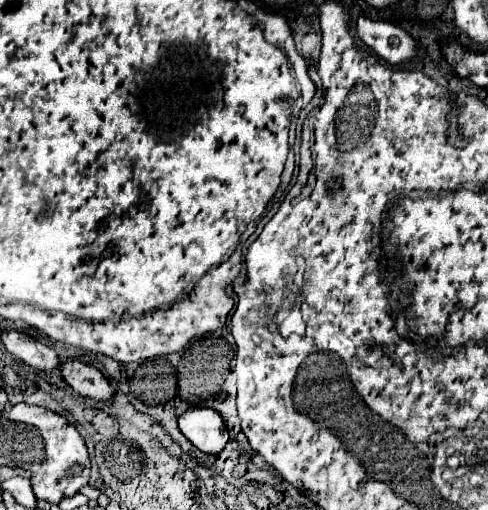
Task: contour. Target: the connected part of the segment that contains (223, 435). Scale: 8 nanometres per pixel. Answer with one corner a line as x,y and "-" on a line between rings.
210,407
188,409
178,417
178,427
194,447
208,455
216,455
228,443
228,429
218,411

